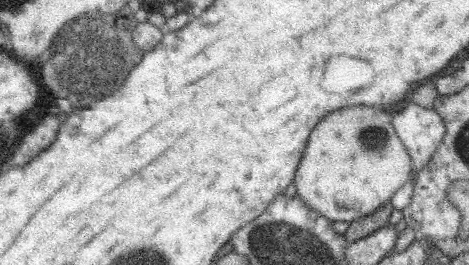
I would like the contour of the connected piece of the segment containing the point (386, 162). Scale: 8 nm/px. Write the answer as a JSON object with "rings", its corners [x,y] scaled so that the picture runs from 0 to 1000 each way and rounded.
{"rings":[[[733,404],[695,434],[659,502],[652,558],[635,615],[625,679],[629,736],[644,770],[704,838],[751,838],[793,808],[829,766],[832,747],[870,687],[878,600],[857,532],[842,509],[832,430],[810,404]]]}

